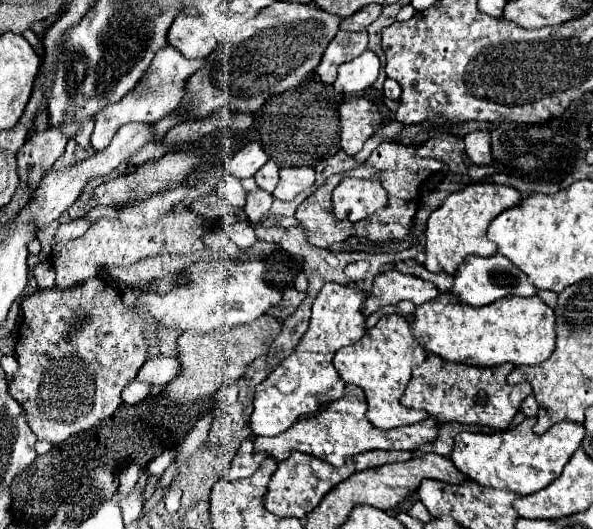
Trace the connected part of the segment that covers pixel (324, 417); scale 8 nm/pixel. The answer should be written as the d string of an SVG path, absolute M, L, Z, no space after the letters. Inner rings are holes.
M357 385L347 387L347 395L329 403L323 411L315 413L315 417L303 417L293 427L289 427L283 435L277 437L255 437L255 453L267 453L275 461L283 461L289 451L301 451L307 455L315 455L333 467L341 467L345 457L353 457L371 449L407 449L413 451L427 441L433 441L437 435L435 419L427 419L419 425L397 427L391 431L375 429L365 417L365 393Z

